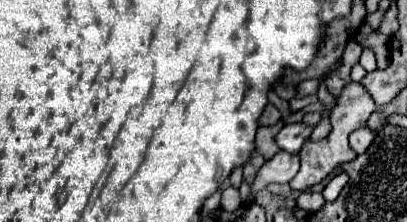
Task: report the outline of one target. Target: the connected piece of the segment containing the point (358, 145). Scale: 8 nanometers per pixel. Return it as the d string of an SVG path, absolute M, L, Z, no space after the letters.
M368 127L356 129L356 131L350 135L350 147L360 155L360 153L364 153L364 151L370 147L370 143L374 141L374 137L376 137L376 133L370 131Z

